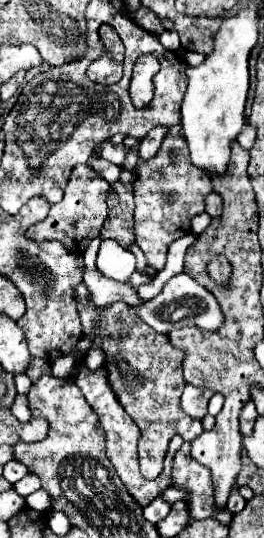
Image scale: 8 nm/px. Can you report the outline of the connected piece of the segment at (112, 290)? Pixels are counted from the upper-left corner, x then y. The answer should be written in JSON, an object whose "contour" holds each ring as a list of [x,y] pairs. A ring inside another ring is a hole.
{"contour":[[[94,239],[86,253],[84,253],[84,285],[90,293],[90,299],[94,303],[94,307],[104,307],[104,305],[112,305],[116,301],[124,301],[132,307],[142,305],[144,301],[140,301],[140,297],[126,285],[114,279],[104,277],[94,261],[94,253],[96,253],[96,245],[100,245],[100,239]]]}

